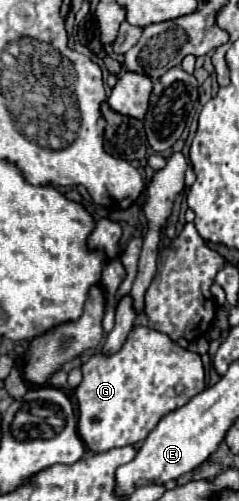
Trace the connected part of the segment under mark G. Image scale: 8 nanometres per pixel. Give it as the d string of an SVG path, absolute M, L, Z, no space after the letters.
M136 325L130 331L126 343L118 353L92 355L90 361L82 365L82 373L84 373L84 379L76 389L78 413L80 413L78 433L86 443L86 447L94 453L144 441L164 415L184 407L194 395L198 395L204 389L204 367L202 367L200 355L188 349L182 349L168 335L162 335L160 331L154 331L142 325Z

